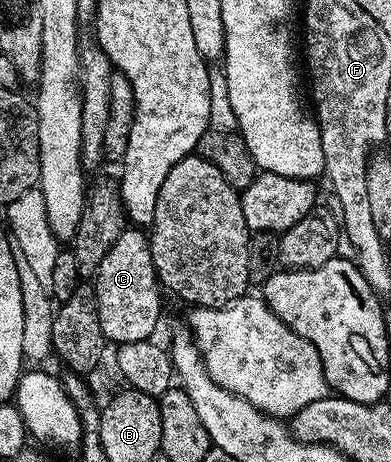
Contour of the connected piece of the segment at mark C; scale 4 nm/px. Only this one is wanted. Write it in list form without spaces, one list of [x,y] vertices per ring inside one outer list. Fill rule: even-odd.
[[[126,227],[116,243],[109,248],[95,271],[92,284],[94,301],[98,304],[100,331],[115,346],[151,340],[162,317],[164,290],[158,283],[152,263],[149,236],[141,228]]]

